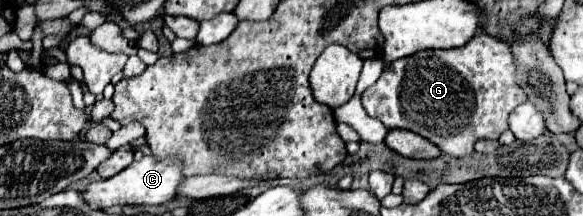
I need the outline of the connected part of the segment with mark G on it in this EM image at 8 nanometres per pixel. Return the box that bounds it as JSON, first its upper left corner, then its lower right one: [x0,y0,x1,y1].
[363,33,527,157]

